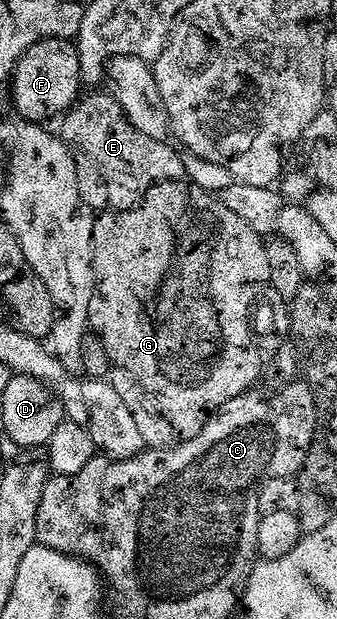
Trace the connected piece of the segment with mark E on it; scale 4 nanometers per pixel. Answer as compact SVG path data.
M111 93L103 94L88 96L85 94L77 98L59 120L61 123L58 134L65 145L72 150L78 173L78 193L82 201L86 201L88 207L100 211L121 211L134 206L144 196L146 189L150 189L155 183L161 183L167 179L185 178L184 155L171 142L146 137L146 133L134 129L122 105L118 105L118 101Z

